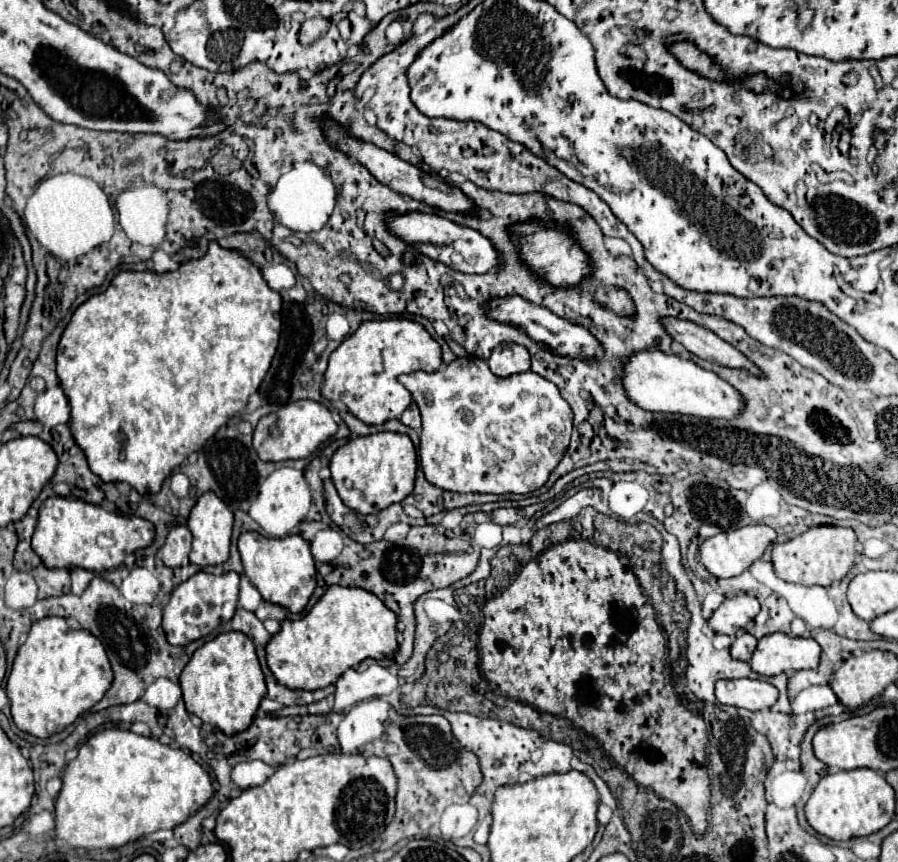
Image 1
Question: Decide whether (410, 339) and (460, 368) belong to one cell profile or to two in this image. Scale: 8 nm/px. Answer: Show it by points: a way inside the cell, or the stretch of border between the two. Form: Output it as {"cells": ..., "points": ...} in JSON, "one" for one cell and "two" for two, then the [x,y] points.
{"cells":"two","points":[[412,402],[411,393],[399,381],[399,377],[404,374],[416,373],[417,371],[434,373],[443,364]]}

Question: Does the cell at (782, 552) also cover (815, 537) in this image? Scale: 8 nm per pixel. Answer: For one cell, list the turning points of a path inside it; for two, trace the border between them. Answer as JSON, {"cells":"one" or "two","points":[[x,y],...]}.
{"cells":"one","points":[[799,547]]}

